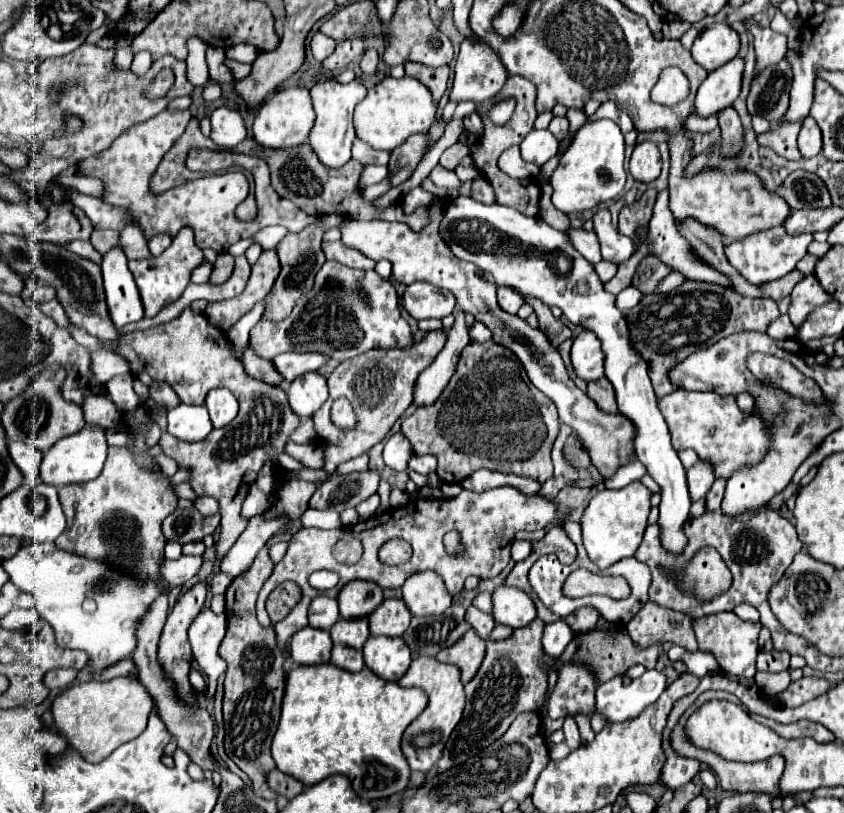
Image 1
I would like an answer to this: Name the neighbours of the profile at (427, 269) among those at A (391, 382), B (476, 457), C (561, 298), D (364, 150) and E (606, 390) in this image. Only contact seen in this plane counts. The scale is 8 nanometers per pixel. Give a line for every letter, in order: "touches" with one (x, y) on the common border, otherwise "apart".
A: apart
B: touches (528, 377)
C: touches (457, 256)
D: apart
E: touches (599, 406)

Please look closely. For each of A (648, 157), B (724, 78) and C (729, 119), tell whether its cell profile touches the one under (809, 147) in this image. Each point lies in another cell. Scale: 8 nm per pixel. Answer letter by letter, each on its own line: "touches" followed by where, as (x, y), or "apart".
A: apart
B: apart
C: apart

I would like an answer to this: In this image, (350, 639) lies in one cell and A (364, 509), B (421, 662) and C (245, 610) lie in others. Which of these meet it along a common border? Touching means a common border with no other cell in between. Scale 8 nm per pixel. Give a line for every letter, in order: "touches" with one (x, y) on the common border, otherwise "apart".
A: apart
B: apart
C: apart

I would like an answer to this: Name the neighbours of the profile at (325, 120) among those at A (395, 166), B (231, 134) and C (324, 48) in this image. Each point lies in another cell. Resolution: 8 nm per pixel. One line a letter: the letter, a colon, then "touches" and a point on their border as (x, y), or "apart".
A: apart
B: apart
C: apart

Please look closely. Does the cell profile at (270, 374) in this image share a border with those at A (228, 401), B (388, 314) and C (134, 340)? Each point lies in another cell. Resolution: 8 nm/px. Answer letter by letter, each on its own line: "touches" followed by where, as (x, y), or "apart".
A: apart
B: touches (257, 354)
C: touches (257, 378)

